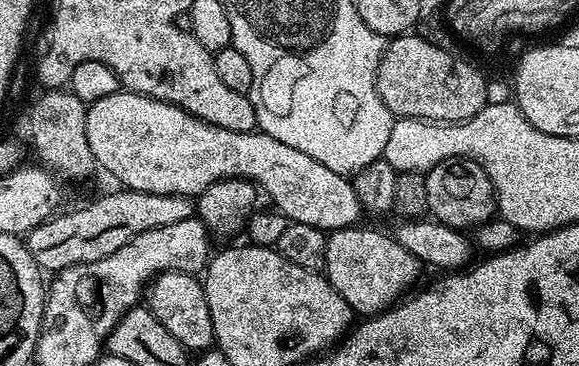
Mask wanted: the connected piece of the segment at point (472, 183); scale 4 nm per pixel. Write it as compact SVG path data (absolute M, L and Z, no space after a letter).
M466 157L444 159L444 163L436 163L436 167L425 174L425 179L428 187L428 213L433 220L466 231L495 216L494 188L486 172L474 161Z

